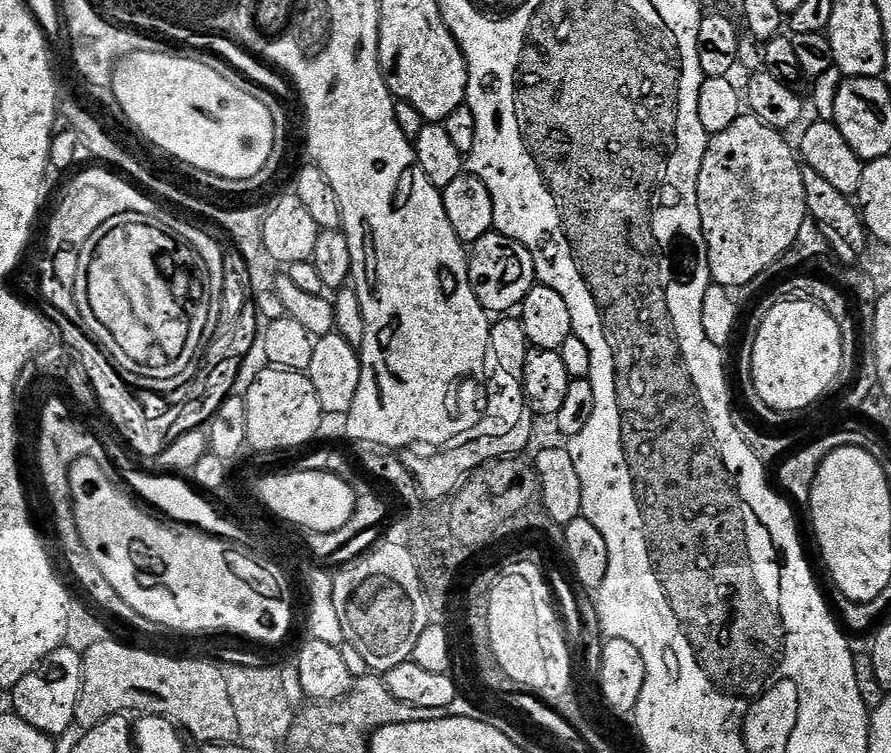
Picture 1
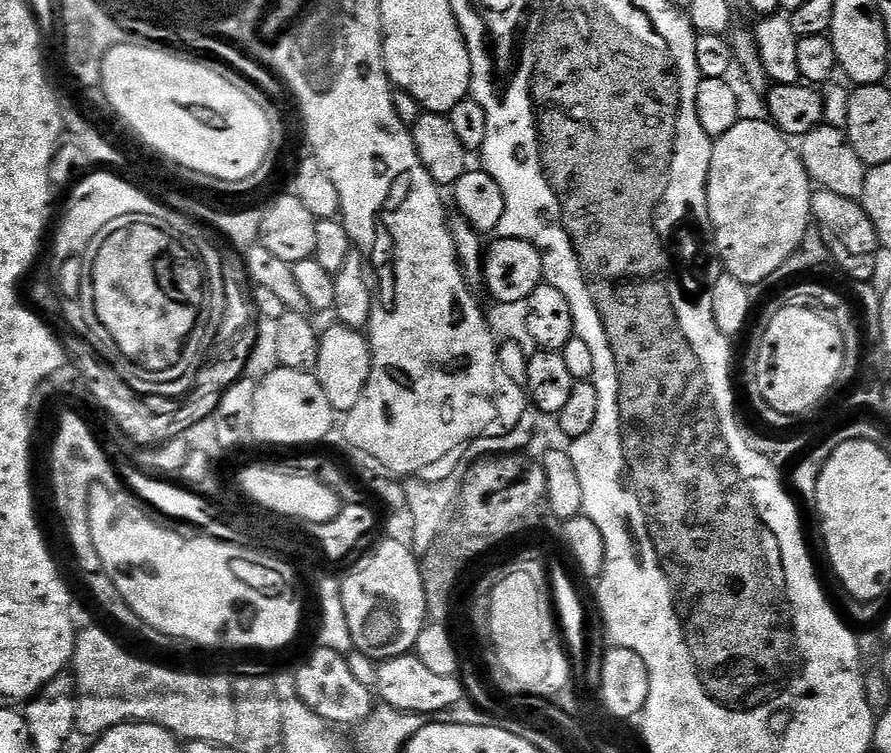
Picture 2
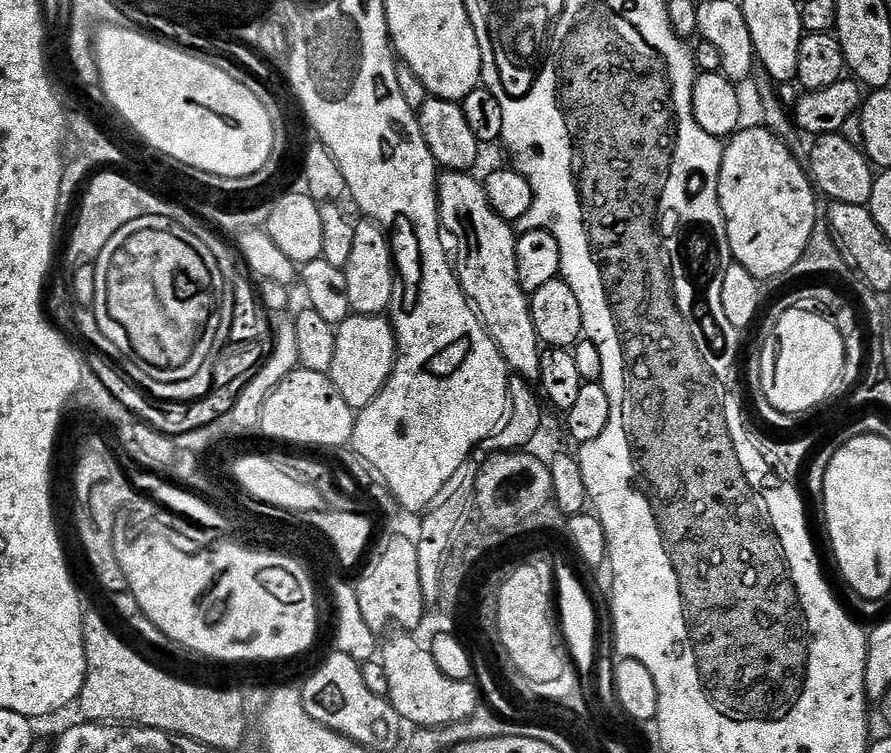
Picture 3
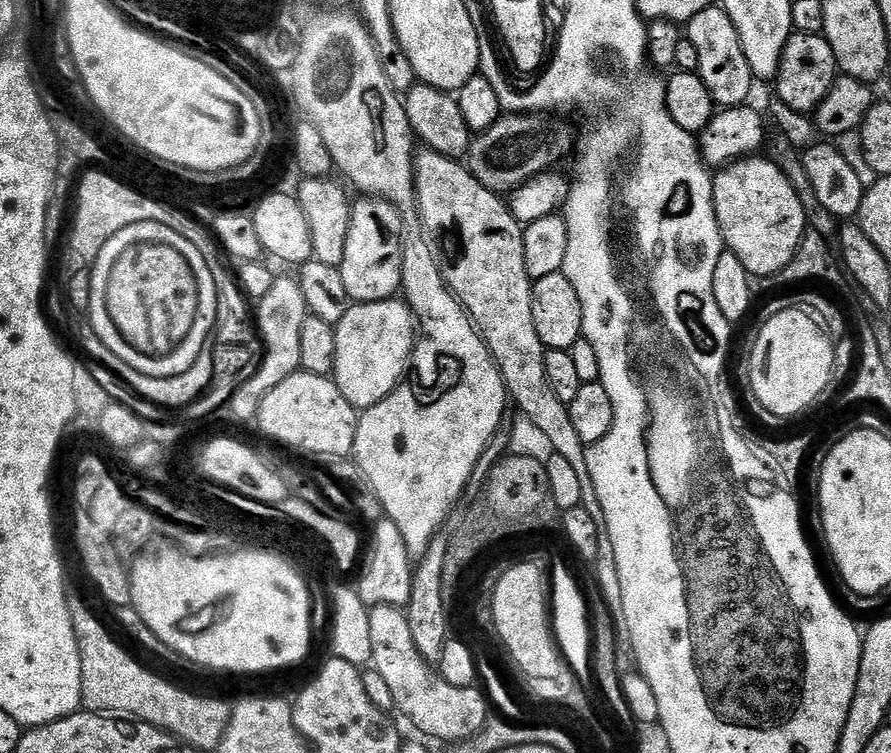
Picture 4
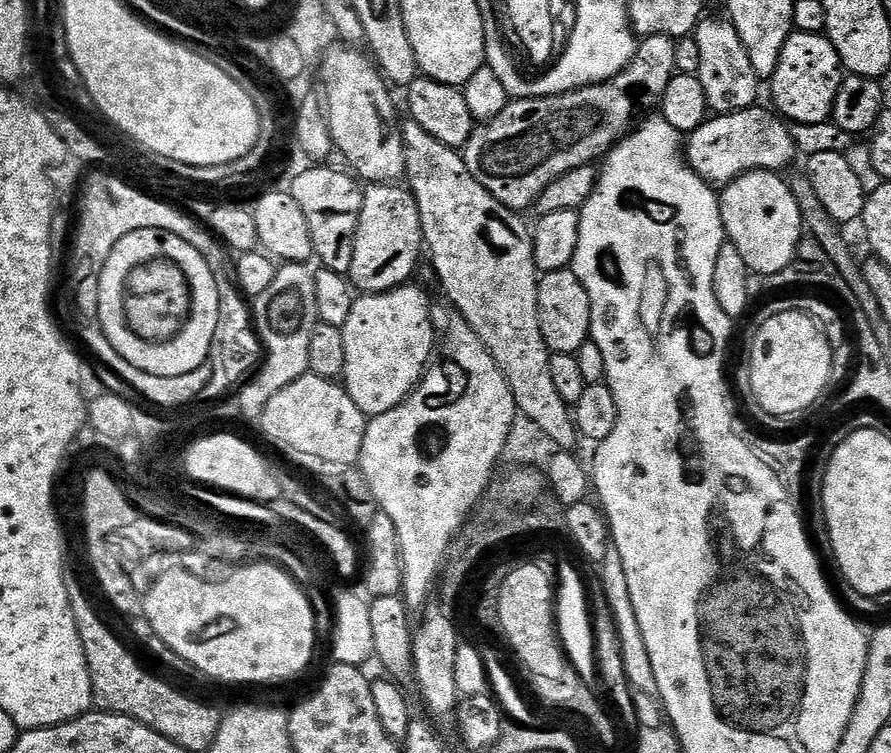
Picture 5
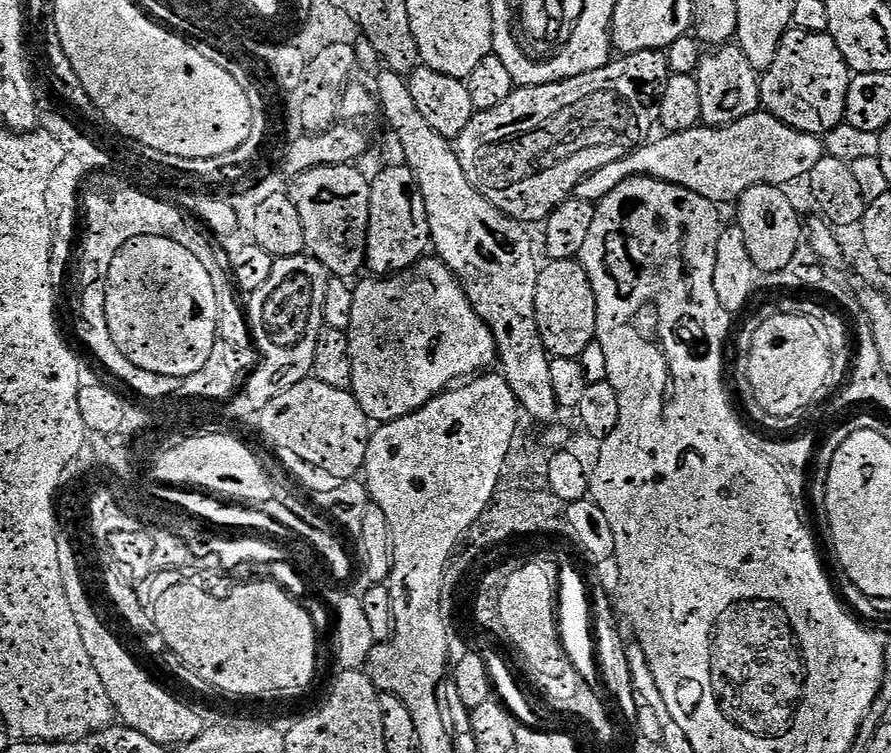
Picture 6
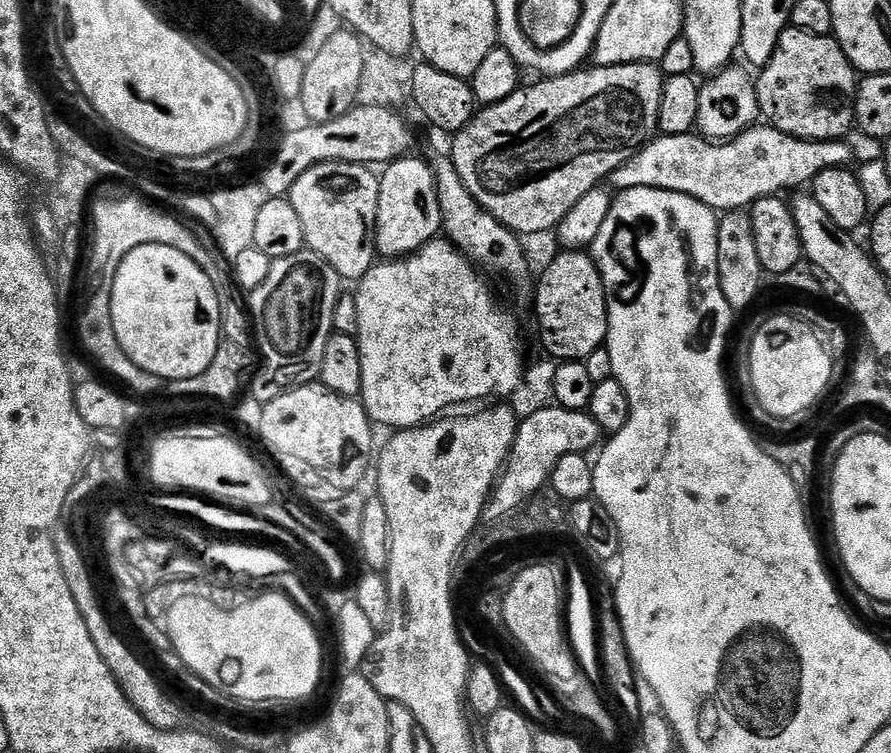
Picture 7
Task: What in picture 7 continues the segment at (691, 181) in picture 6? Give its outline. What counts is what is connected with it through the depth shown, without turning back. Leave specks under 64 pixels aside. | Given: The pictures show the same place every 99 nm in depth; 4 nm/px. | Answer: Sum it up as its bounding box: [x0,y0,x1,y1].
[610,124,832,213]

